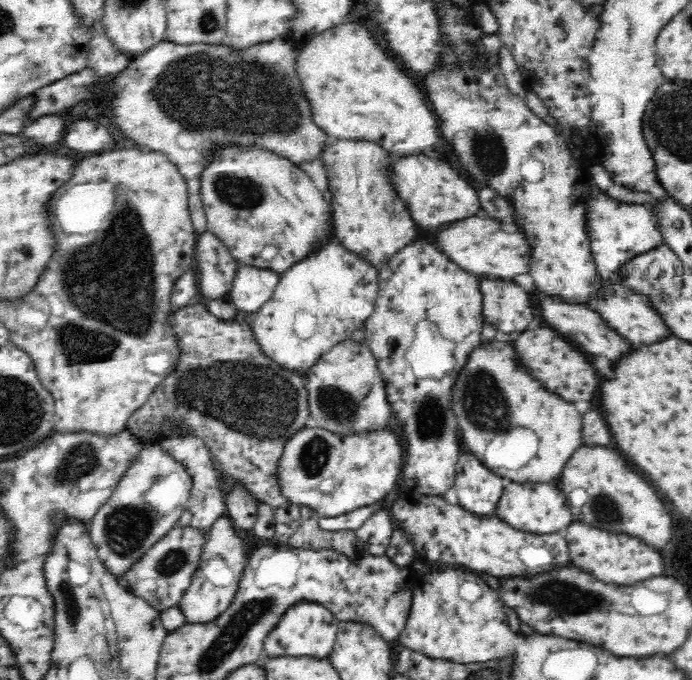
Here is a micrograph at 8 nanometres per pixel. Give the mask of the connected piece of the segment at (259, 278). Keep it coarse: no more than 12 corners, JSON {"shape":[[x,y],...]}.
{"shape":[[240,264],[228,296],[237,311],[256,313],[280,275]]}

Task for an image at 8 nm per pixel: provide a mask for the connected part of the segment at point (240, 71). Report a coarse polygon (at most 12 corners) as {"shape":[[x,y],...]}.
{"shape":[[282,37],[164,38],[110,82],[105,116],[185,180],[222,147],[295,167],[331,139]]}

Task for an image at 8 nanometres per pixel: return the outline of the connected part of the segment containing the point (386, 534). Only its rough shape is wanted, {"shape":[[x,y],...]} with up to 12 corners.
{"shape":[[380,509],[357,528],[357,550],[381,555],[395,522]]}

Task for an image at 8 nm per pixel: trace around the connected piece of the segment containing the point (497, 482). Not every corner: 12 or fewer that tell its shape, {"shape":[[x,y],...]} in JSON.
{"shape":[[464,451],[453,477],[458,504],[496,515],[504,490],[477,456]]}

